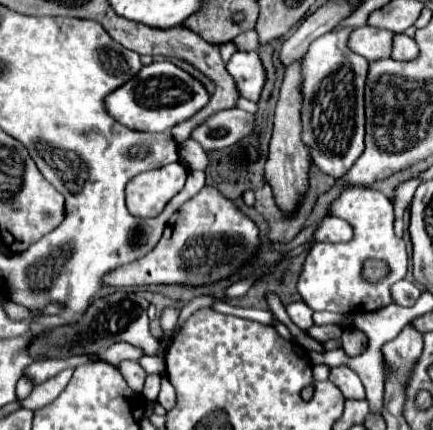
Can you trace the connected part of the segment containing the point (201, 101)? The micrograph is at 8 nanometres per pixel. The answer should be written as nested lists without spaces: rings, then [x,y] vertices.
[[[160,61],[142,67],[138,75],[134,75],[134,79],[114,89],[112,95],[106,97],[106,113],[134,131],[162,133],[166,129],[172,129],[180,121],[192,117],[206,103],[208,103],[208,93],[200,81],[192,79],[186,71],[178,69],[174,63]]]

